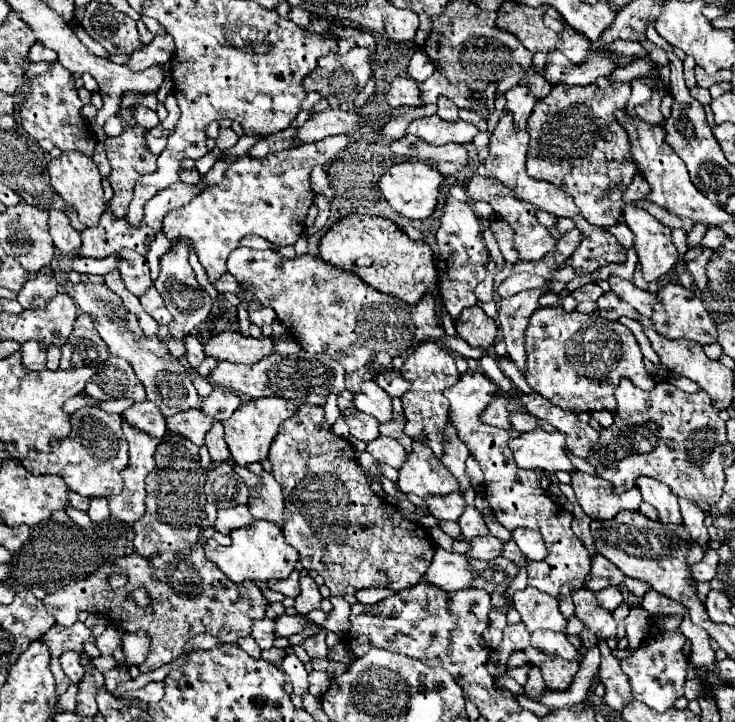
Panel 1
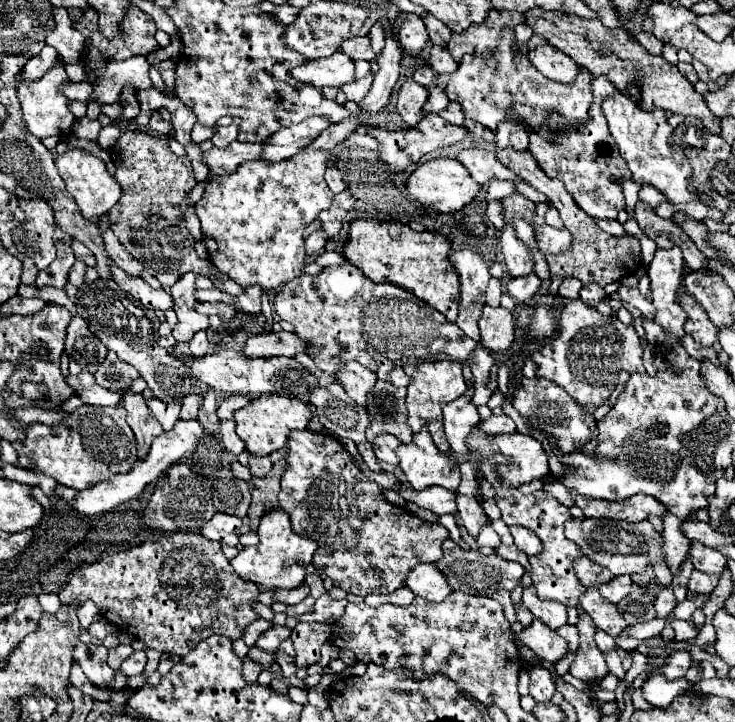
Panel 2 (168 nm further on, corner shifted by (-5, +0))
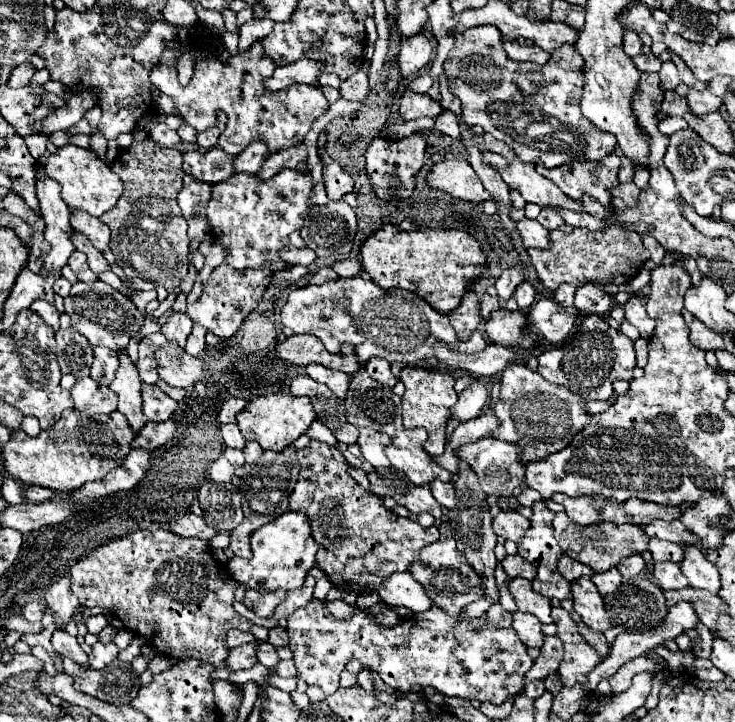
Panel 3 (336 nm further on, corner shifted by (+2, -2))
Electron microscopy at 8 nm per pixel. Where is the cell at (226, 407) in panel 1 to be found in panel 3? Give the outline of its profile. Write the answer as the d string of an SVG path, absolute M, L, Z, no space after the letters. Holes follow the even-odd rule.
M229 399L229 401L225 401L225 405L221 407L221 411L219 411L219 421L221 423L237 423L235 421L235 415L245 407L247 403L245 403L245 399Z

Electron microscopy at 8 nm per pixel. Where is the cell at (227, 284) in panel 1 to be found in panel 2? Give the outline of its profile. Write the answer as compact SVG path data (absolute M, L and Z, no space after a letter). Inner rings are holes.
M146 131L122 133L110 149L110 159L116 165L114 175L122 185L122 197L106 217L128 253L164 287L174 285L188 271L208 273L210 263L196 257L194 237L188 233L184 213L180 209L182 199L196 185L190 159L174 155L164 137L154 137Z

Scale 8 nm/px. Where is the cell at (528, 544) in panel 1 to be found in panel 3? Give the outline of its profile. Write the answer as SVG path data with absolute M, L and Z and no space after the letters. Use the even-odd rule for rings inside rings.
M499 511L493 517L493 531L501 539L519 543L521 537L525 537L527 529L529 529L529 521L523 515L519 515L517 511Z

